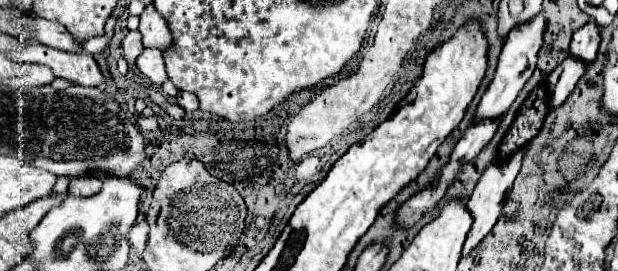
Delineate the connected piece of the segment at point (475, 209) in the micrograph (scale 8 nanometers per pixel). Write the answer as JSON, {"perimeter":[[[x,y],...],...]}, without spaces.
{"perimeter":[[[523,146],[521,150],[515,150],[505,162],[499,162],[497,158],[493,158],[493,160],[489,162],[489,166],[485,168],[483,176],[479,178],[479,182],[477,182],[477,186],[475,186],[475,190],[473,190],[471,198],[469,198],[469,202],[467,202],[467,206],[469,206],[471,214],[473,214],[473,226],[471,226],[469,234],[467,234],[467,240],[465,240],[465,246],[463,246],[463,254],[469,254],[469,252],[491,232],[491,228],[493,228],[495,222],[499,220],[501,210],[503,210],[503,204],[505,204],[505,198],[507,198],[507,194],[509,194],[509,190],[511,190],[511,186],[513,186],[515,176],[517,176],[519,170],[521,170],[521,162],[523,162],[525,152],[527,152],[527,146]]]}

